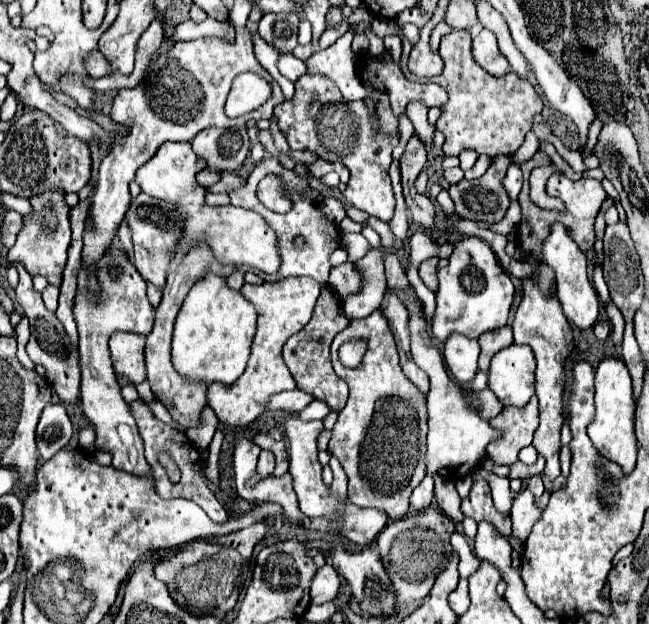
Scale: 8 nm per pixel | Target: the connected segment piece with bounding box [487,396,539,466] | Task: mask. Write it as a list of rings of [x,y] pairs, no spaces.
[[[533,396],[525,408],[505,408],[501,414],[491,418],[491,426],[499,428],[503,436],[493,440],[487,446],[487,456],[495,464],[511,466],[517,462],[517,454],[521,448],[529,446],[533,440],[533,432],[539,426],[539,402]]]

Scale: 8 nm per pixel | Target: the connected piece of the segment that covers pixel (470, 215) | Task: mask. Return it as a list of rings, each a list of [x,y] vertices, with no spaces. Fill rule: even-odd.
[[[497,156],[481,178],[453,184],[447,192],[455,204],[455,212],[467,220],[501,222],[509,208],[509,196],[503,188],[503,176],[509,164],[511,158]]]

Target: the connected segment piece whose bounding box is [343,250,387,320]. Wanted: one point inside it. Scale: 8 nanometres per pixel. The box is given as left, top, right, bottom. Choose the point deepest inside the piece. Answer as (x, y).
(369, 298)

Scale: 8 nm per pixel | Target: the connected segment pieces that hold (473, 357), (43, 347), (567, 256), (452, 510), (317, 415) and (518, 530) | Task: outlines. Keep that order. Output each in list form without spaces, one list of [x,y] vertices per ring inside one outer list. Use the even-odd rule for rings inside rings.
[[[453,334],[443,350],[447,368],[451,376],[461,384],[469,384],[477,372],[477,358],[479,358],[479,342],[467,336]]]
[[[13,262],[13,266],[19,272],[19,284],[15,288],[15,298],[21,304],[25,316],[29,318],[29,324],[31,324],[31,338],[29,338],[29,344],[27,344],[27,354],[35,364],[41,364],[47,370],[47,378],[53,384],[61,402],[75,406],[77,398],[79,398],[79,384],[81,384],[79,350],[75,346],[71,346],[71,342],[65,334],[65,328],[57,320],[57,316],[45,308],[45,304],[41,300],[41,294],[33,290],[33,278],[29,276],[29,272],[19,262]]]
[[[555,222],[551,224],[551,232],[549,236],[543,240],[543,248],[541,248],[541,258],[547,266],[553,268],[555,272],[555,280],[557,280],[557,298],[563,306],[563,312],[567,316],[567,320],[581,328],[587,330],[597,322],[599,316],[599,298],[595,288],[589,284],[587,278],[587,256],[581,252],[581,248],[575,244],[575,240],[571,238],[569,228],[565,228],[563,224]]]
[[[435,476],[435,500],[437,500],[437,506],[451,518],[457,522],[463,522],[463,512],[459,510],[461,506],[461,496],[457,494],[457,488],[455,488],[455,482],[451,480],[443,480],[441,476]]]
[[[313,400],[307,408],[298,414],[305,422],[309,422],[309,420],[323,420],[323,418],[329,414],[329,408],[327,408],[327,404],[323,404],[323,402],[319,402],[319,400]]]
[[[525,490],[521,496],[515,498],[511,508],[511,520],[513,520],[513,538],[527,540],[533,524],[539,520],[541,510],[535,506],[535,496]]]

